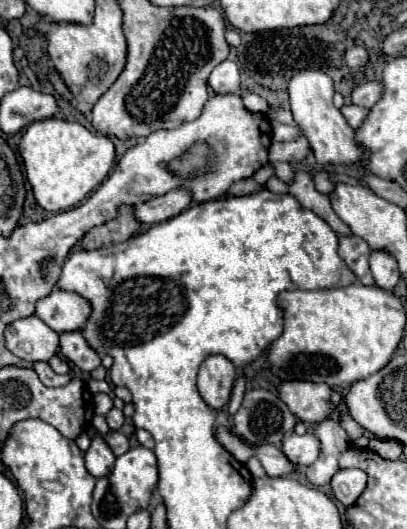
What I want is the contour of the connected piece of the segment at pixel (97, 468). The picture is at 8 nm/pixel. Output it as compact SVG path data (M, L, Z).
M99 436L93 438L91 448L85 454L87 470L95 478L105 478L105 474L109 474L109 470L113 470L113 462L115 462L115 456L113 456L111 448L105 444L105 440Z

